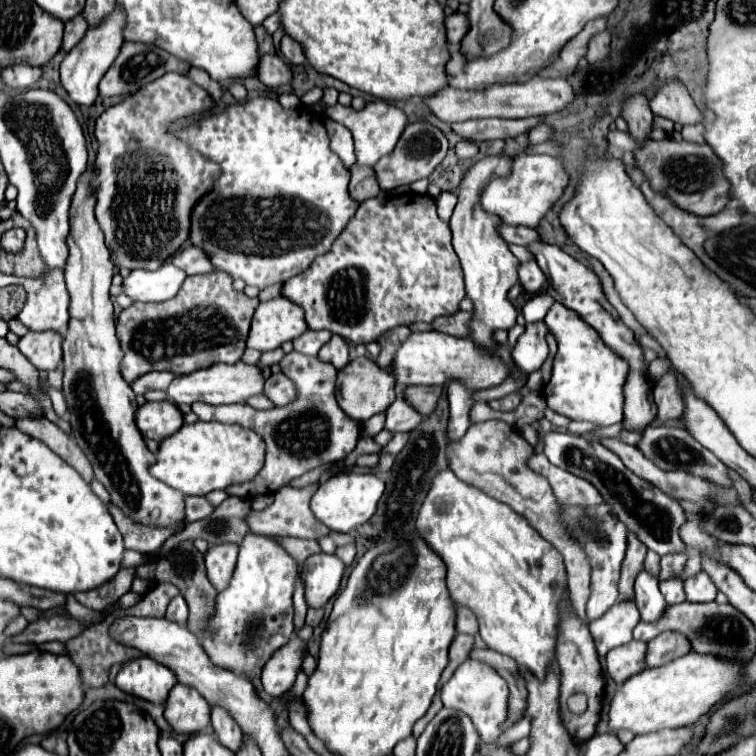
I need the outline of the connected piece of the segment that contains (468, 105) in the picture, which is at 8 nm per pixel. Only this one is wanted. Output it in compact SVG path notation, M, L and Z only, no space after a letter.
M534 77L526 83L516 83L516 85L494 85L492 89L484 89L480 93L472 93L470 89L452 89L446 87L438 95L424 99L430 111L446 121L446 123L456 123L456 121L468 121L468 119L480 119L480 117L510 117L510 119L524 119L524 117L534 117L534 115L548 115L556 113L560 109L566 109L572 103L572 85L558 77Z

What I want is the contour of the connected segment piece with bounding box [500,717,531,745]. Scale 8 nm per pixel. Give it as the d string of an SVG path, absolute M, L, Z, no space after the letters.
M528 717L522 718L520 721L512 725L502 737L500 737L500 745L510 745L514 741L518 741L527 737L531 730L531 722Z

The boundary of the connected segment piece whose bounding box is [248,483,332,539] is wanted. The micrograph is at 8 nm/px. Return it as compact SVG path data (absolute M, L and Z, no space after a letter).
M318 483L302 487L302 489L290 487L290 485L278 489L276 499L274 499L274 503L268 509L264 509L264 511L252 511L248 515L250 531L252 533L260 533L260 535L274 535L274 537L282 535L282 537L304 537L304 539L320 539L320 537L332 533L310 511L310 499L316 493L316 489L318 489Z

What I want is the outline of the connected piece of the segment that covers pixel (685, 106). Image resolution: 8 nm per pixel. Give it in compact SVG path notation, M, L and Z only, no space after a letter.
M682 83L664 85L656 97L650 99L650 109L654 115L662 115L680 127L698 125L704 119L702 111L694 105Z

